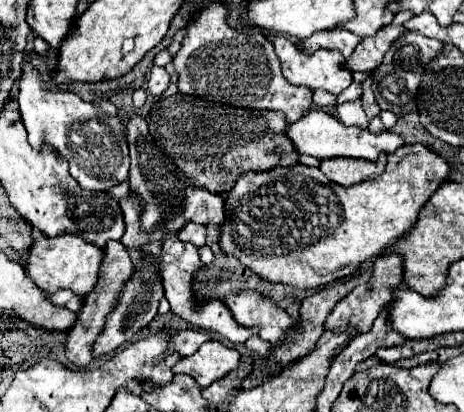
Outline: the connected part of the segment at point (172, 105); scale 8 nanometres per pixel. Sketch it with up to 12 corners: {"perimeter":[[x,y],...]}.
{"perimeter":[[169,97],[149,131],[191,185],[229,193],[299,153],[281,111]]}

